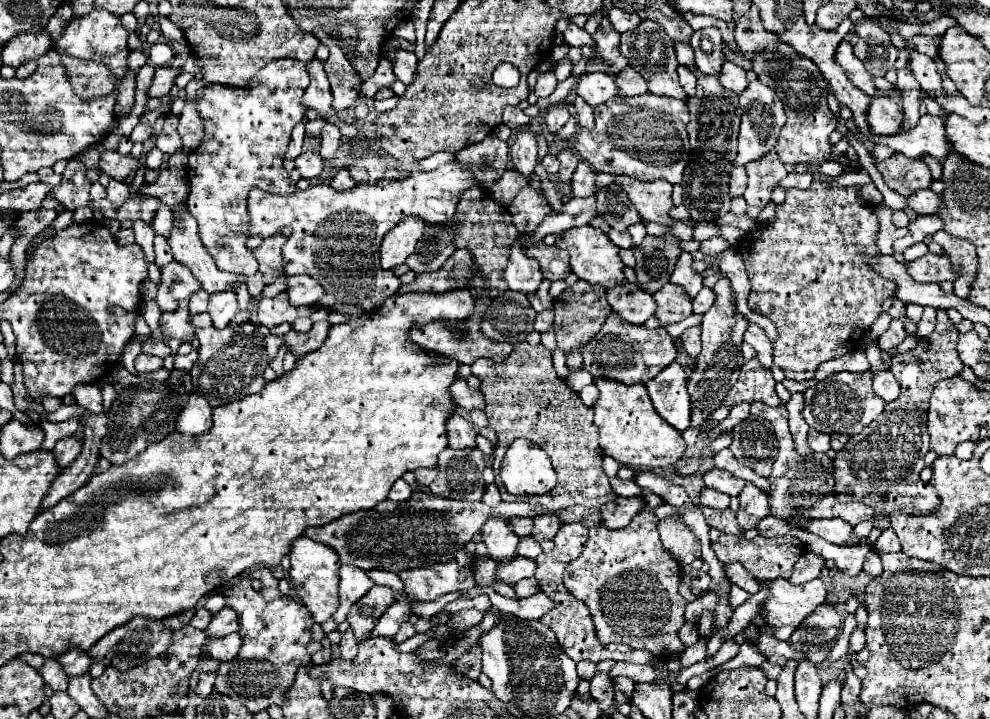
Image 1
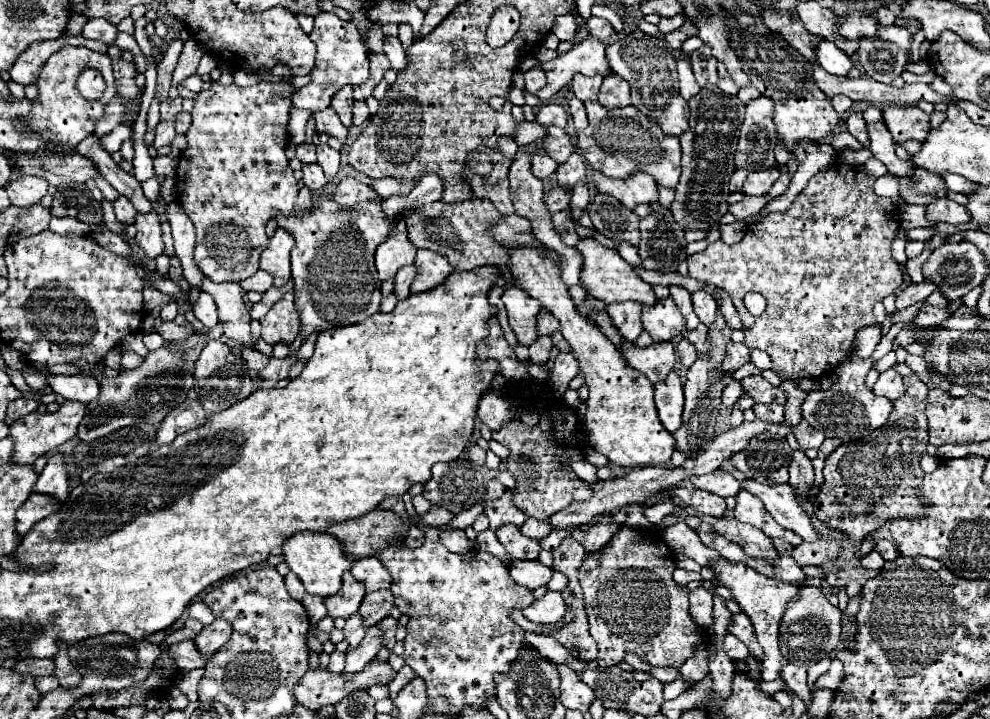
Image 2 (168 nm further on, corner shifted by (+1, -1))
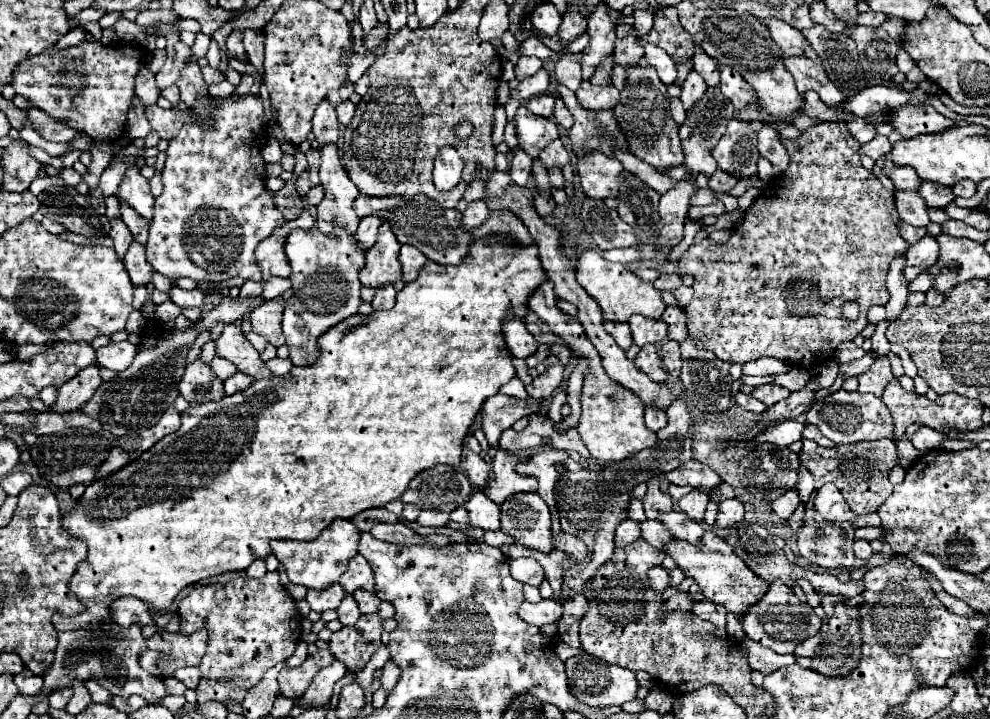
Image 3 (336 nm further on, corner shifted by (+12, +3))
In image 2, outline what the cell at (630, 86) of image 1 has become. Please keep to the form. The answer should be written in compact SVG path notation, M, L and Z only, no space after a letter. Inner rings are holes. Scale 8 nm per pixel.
M611 74L611 78L603 78L603 86L599 92L599 104L605 108L619 108L629 106L629 84L623 82L621 76Z

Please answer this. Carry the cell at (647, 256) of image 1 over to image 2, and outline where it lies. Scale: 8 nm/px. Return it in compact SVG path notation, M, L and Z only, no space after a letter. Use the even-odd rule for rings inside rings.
M659 202L651 204L653 214L641 220L641 242L639 242L639 256L641 264L647 270L655 270L659 274L677 272L681 260L687 258L685 254L685 238L681 226L671 218L671 212L663 208Z

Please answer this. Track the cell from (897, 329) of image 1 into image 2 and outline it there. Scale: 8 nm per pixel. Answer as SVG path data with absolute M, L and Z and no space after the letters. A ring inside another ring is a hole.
M923 282L923 284L909 284L901 294L899 294L899 298L897 298L897 312L901 312L901 310L905 310L905 308L909 308L911 304L915 304L917 300L925 300L933 290L937 290L937 286L935 284L931 284L931 282Z

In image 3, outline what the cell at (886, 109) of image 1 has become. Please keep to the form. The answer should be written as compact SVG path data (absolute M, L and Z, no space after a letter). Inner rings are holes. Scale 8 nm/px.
M920 104L920 106L902 106L896 112L892 112L890 118L892 128L896 128L902 138L914 138L920 134L938 134L952 126L956 126L954 120L942 116L932 106Z

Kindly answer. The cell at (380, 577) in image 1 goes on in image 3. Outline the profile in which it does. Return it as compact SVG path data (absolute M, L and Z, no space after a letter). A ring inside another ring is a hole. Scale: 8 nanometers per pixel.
M356 556L352 558L352 562L348 564L346 574L340 578L340 586L352 594L358 588L364 590L374 590L374 578L372 578L372 568L368 566L368 562L364 562L364 556Z

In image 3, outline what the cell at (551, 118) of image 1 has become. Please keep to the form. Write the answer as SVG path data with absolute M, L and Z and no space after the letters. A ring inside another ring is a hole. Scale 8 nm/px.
M542 94L542 96L530 98L524 106L526 106L532 114L538 114L538 116L544 116L544 118L552 118L554 100L556 100L554 94Z

